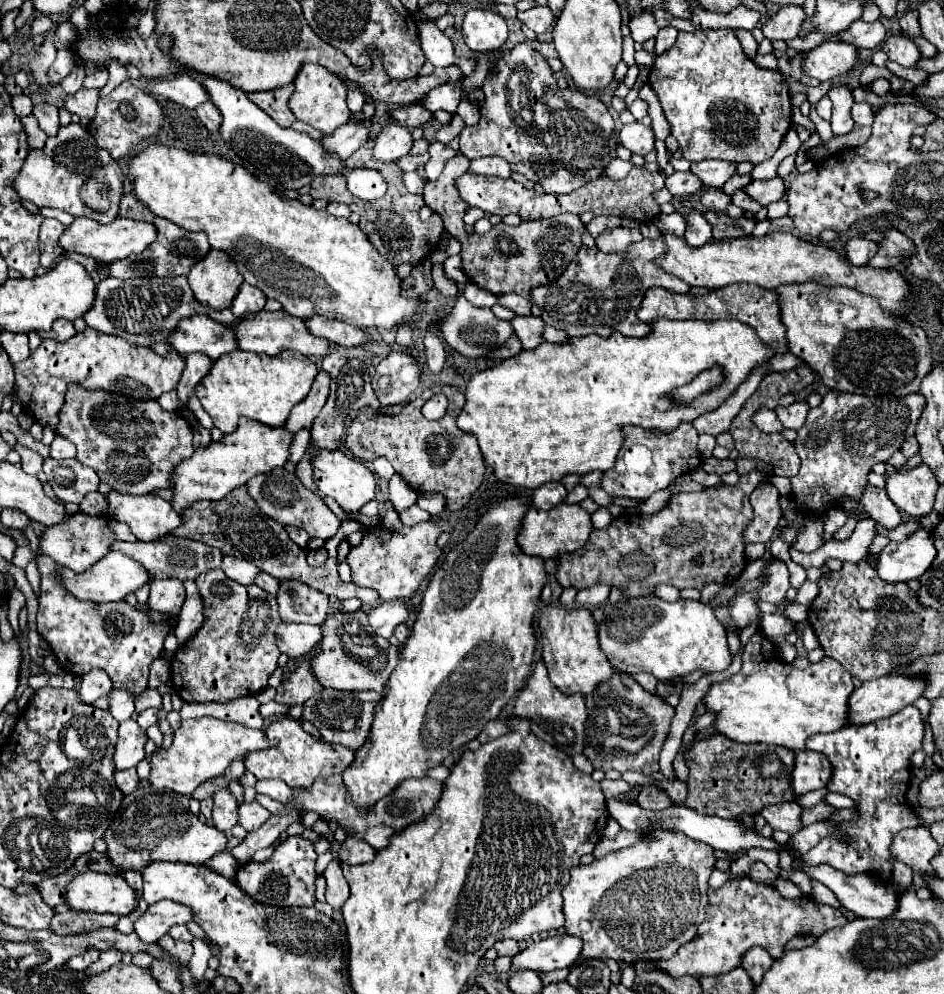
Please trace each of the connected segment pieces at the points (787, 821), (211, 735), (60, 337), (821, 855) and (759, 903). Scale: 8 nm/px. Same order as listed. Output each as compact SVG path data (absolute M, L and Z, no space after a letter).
M789 801L789 803L781 803L781 805L771 805L771 807L765 807L761 811L761 815L765 817L765 821L773 827L773 829L781 829L781 831L787 831L789 835L797 833L803 825L801 825L801 807L795 803L795 801Z
M215 717L187 719L173 733L171 747L161 747L149 757L149 783L157 789L171 789L175 793L189 797L203 781L223 775L233 759L245 755L247 751L267 749L269 745L273 745L273 741L269 741L263 731L249 729L239 723L227 723Z
M57 319L51 327L51 331L39 331L41 339L57 339L57 341L65 341L71 339L75 335L75 327L69 319Z
M913 705L901 709L893 717L873 721L869 725L843 727L833 733L819 733L807 737L807 749L823 753L833 765L827 791L851 797L855 801L857 819L839 821L837 831L829 833L801 857L803 865L831 865L833 869L845 875L869 873L881 877L881 881L891 881L893 855L889 847L893 837L907 827L923 825L923 821L905 801L905 787L909 783L911 771L911 755L917 749L921 749L921 739L923 719L917 707Z
M749 877L729 879L719 889L709 889L709 907L707 917L699 925L693 941L679 947L671 959L659 961L633 961L637 973L659 969L671 977L683 975L721 975L741 965L741 957L753 945L763 947L773 959L779 959L785 953L785 943L795 935L823 935L833 927L845 925L847 919L839 909L829 905L819 905L811 897L785 899L777 889L769 885L755 883Z

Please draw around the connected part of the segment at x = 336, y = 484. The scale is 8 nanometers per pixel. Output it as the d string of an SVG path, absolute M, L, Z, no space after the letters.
M343 451L321 453L321 457L313 461L313 473L315 473L315 483L319 485L319 491L327 497L333 497L345 511L359 511L367 501L375 499L375 489L377 489L375 475L361 461L347 457Z

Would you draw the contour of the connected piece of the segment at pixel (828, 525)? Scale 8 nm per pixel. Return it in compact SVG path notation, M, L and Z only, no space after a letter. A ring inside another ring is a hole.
M831 507L823 519L825 519L825 541L829 541L831 535L847 523L847 513L841 507Z

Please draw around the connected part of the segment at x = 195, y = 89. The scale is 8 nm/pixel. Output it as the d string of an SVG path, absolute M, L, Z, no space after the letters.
M177 75L173 79L169 77L169 79L155 79L155 81L151 79L149 89L153 95L163 95L189 109L195 109L209 101L209 93L205 91L205 87L189 75Z

